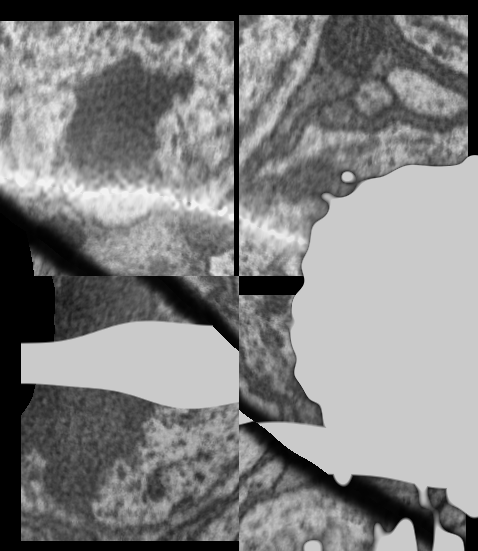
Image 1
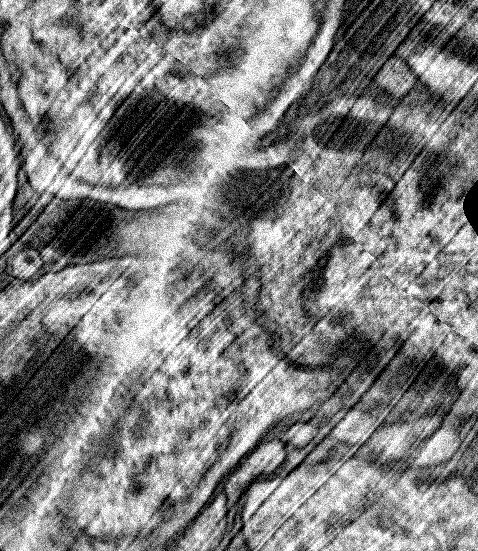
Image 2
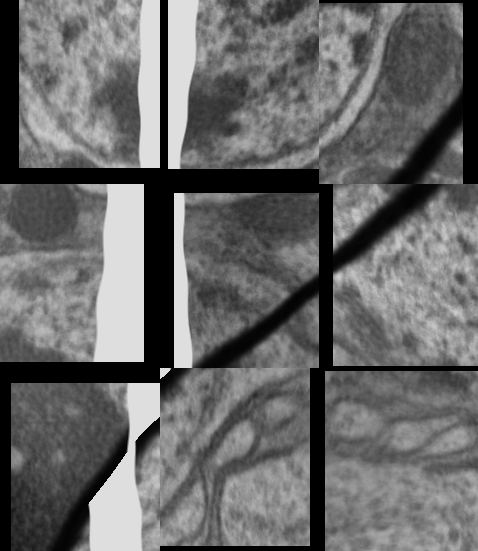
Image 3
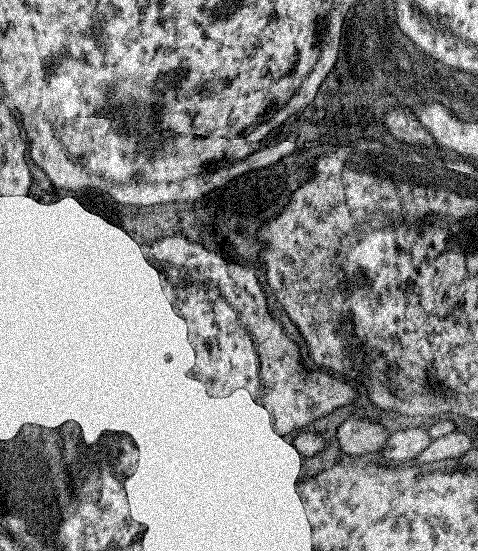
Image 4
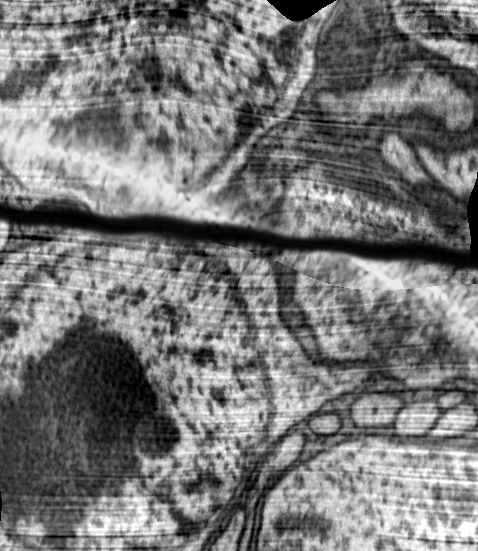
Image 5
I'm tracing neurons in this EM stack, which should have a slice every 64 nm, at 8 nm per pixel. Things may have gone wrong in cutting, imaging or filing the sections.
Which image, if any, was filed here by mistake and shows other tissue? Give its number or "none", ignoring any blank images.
none

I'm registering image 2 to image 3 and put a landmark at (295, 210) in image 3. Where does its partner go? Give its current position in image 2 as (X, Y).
(275, 186)

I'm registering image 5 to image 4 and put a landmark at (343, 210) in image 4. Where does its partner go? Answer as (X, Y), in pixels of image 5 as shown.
(299, 222)

